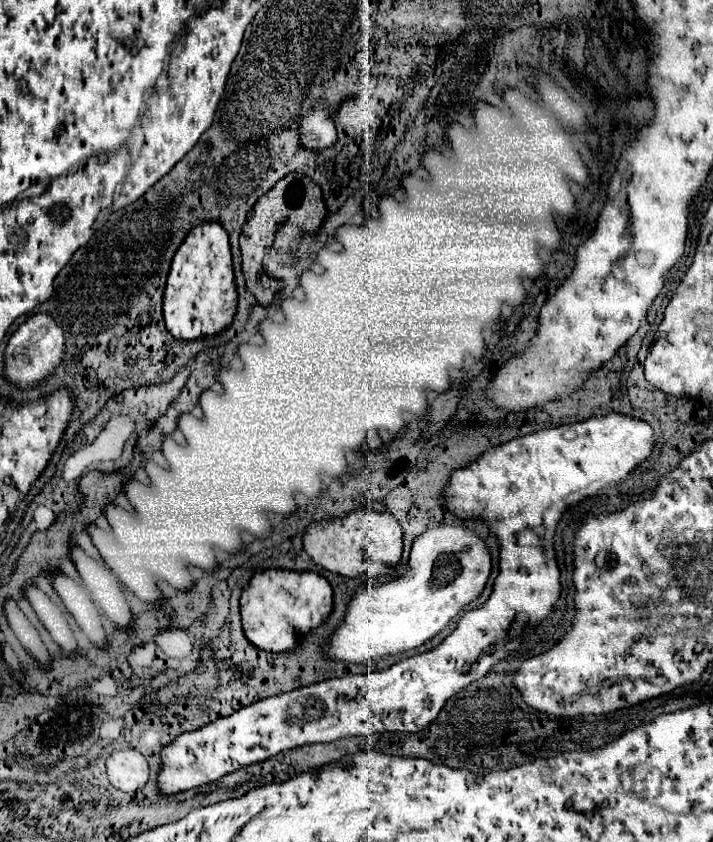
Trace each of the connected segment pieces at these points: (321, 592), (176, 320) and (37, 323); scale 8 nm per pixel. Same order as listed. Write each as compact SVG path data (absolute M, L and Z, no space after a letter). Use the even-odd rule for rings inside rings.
M271 568L251 576L241 592L243 632L257 648L287 652L297 644L297 634L305 634L323 624L333 608L331 584L317 572Z
M201 224L193 228L173 258L167 288L163 296L165 326L175 340L199 340L217 336L233 322L237 312L235 276L231 266L231 248L227 232L219 224Z
M49 314L31 316L19 330L11 336L5 350L5 376L21 388L29 388L45 380L61 362L65 351L65 337L62 328Z

